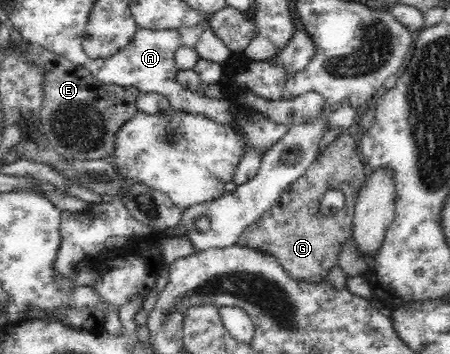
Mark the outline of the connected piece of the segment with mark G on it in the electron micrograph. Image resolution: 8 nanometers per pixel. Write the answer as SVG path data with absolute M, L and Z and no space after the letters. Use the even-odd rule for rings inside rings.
M352 131L341 133L302 177L286 187L280 199L256 223L246 227L237 244L278 258L282 268L295 280L320 283L337 264L342 245L352 237L352 219L359 188L366 181L367 174L359 153L357 135ZM339 188L344 190L344 207L325 216L320 211L320 199L326 191Z

